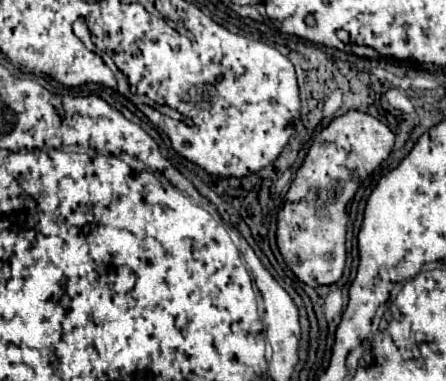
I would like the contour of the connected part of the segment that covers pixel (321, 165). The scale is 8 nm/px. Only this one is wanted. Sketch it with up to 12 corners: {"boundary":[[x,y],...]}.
{"boundary":[[348,111],[312,143],[278,213],[310,287],[346,265],[346,205],[394,133]]}

